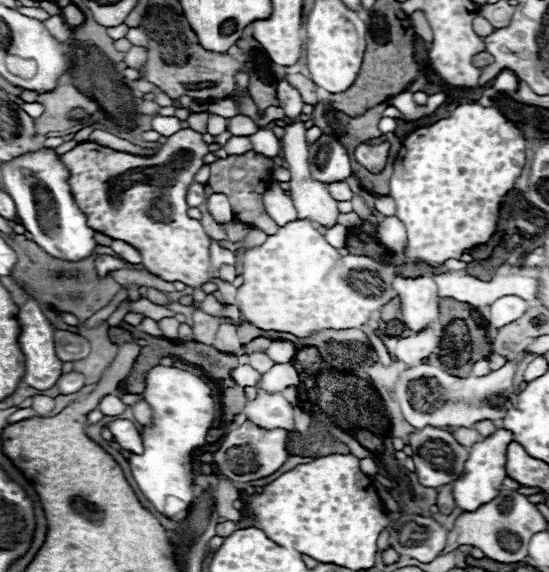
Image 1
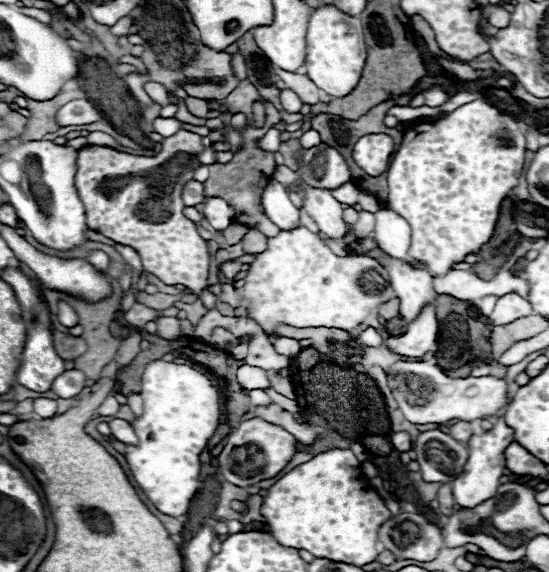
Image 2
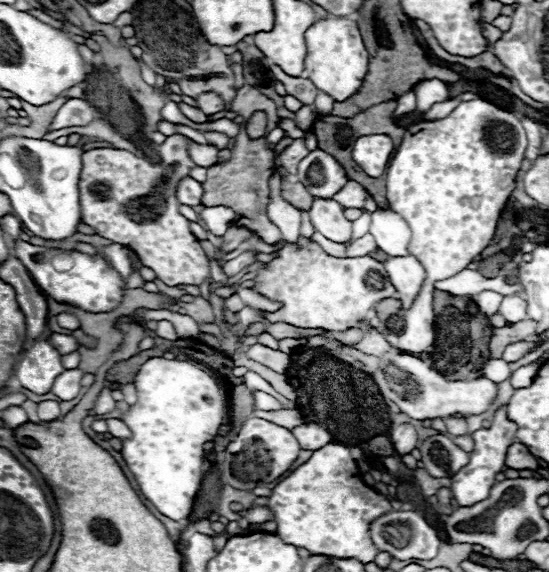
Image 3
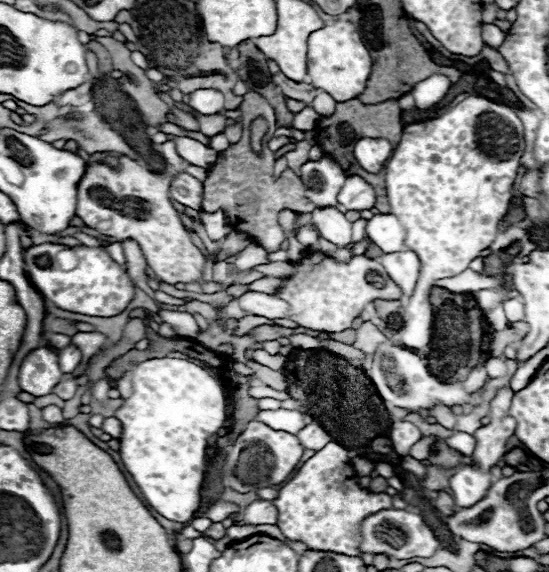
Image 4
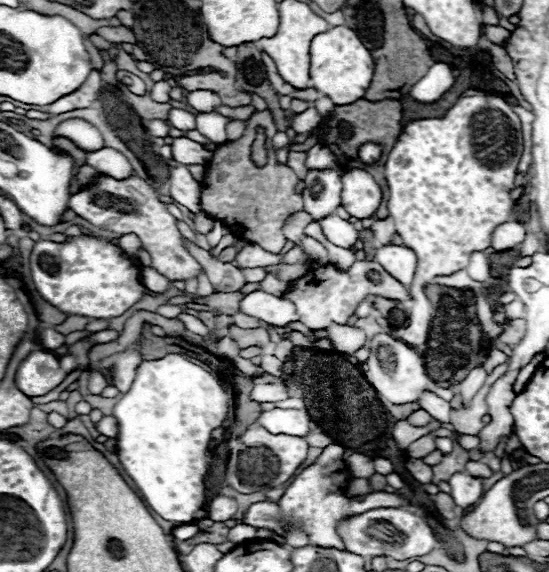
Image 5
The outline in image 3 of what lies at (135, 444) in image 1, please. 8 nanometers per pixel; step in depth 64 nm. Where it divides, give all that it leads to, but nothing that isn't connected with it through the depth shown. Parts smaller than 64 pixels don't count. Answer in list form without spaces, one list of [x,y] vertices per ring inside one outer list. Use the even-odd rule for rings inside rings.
[[[110,418],[110,420],[106,420],[106,424],[108,424],[108,432],[110,432],[114,438],[120,438],[120,440],[130,438],[130,430],[128,430],[128,426],[126,426],[122,420]]]

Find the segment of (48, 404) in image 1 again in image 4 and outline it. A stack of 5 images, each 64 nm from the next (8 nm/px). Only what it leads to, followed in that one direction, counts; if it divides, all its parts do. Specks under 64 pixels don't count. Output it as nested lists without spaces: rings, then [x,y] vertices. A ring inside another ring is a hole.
[[[48,406],[48,408],[44,408],[44,410],[42,410],[42,418],[44,418],[46,422],[50,422],[52,426],[64,422],[64,418],[62,418],[62,410],[56,408],[56,406]]]

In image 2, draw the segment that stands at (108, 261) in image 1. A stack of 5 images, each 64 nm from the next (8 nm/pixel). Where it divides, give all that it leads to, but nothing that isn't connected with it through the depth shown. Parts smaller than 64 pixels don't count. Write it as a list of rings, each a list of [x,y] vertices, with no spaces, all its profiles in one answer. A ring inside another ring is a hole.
[[[92,250],[92,252],[88,252],[88,260],[90,260],[96,268],[100,268],[100,270],[108,270],[108,256],[106,256],[102,250]]]

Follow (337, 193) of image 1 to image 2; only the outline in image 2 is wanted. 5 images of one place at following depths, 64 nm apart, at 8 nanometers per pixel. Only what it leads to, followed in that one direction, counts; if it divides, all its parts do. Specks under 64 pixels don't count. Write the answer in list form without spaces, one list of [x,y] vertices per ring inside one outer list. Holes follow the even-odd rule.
[[[352,182],[342,184],[340,188],[332,190],[332,196],[336,196],[336,200],[340,200],[342,204],[348,204],[348,206],[358,204],[358,194],[360,194],[360,190]]]

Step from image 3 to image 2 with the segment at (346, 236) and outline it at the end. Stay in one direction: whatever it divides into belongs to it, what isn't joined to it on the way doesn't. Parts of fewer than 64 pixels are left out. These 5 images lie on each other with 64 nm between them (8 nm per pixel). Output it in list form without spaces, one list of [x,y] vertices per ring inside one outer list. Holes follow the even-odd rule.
[[[300,180],[298,184],[306,192],[306,198],[302,202],[302,212],[306,212],[318,224],[322,234],[334,240],[342,240],[350,230],[350,226],[342,220],[342,204],[334,200],[328,190],[310,188]]]

